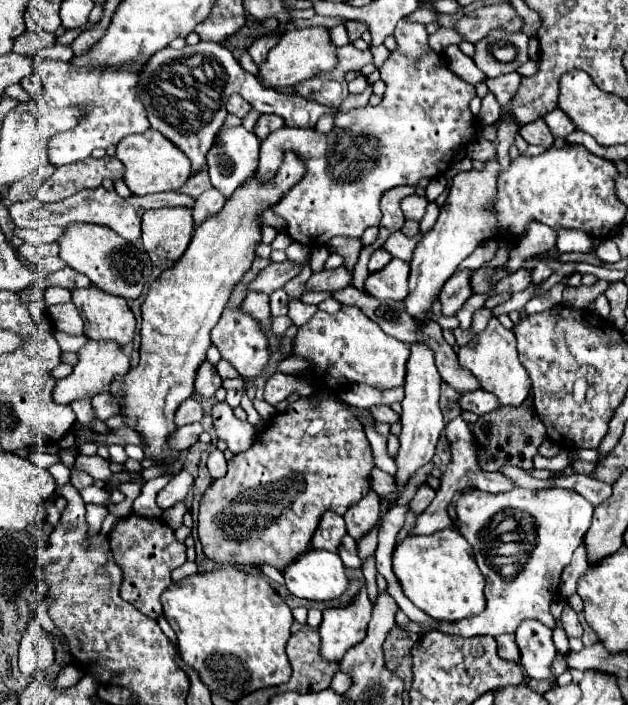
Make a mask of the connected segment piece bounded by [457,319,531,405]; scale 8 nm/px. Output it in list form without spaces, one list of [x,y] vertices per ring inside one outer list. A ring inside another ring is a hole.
[[[491,319],[489,325],[477,335],[475,343],[465,345],[457,353],[459,363],[469,369],[481,383],[481,389],[495,393],[501,405],[521,405],[531,391],[531,379],[517,357],[517,341],[513,331],[505,329],[497,319]]]

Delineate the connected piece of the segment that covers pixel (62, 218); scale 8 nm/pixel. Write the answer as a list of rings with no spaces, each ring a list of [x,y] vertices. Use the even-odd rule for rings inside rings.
[[[103,187],[91,189],[91,191],[79,191],[79,195],[73,195],[71,199],[59,201],[59,203],[41,203],[39,199],[29,199],[29,201],[19,201],[9,207],[9,213],[15,221],[17,227],[25,229],[41,229],[47,225],[61,225],[67,227],[71,223],[99,223],[111,227],[117,235],[121,235],[127,241],[137,241],[141,237],[141,221],[137,217],[137,211],[141,207],[145,209],[159,209],[159,207],[195,207],[195,201],[191,195],[183,193],[153,193],[147,197],[135,197],[131,195],[129,199],[121,199],[115,191],[105,191]]]

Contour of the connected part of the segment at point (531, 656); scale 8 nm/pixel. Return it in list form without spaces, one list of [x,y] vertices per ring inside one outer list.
[[[529,619],[527,623],[519,625],[515,631],[517,643],[521,649],[521,667],[531,679],[547,679],[551,687],[557,685],[557,679],[551,671],[551,663],[557,657],[551,629],[543,627],[543,623]]]

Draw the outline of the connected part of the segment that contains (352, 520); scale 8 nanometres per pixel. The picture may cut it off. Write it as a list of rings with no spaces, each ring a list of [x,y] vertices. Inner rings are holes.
[[[369,491],[355,507],[349,507],[347,513],[343,515],[347,533],[353,539],[365,537],[377,523],[379,523],[379,513],[381,513],[381,499],[375,491]]]

